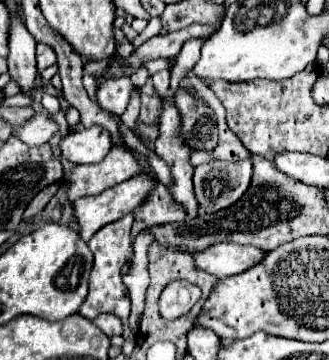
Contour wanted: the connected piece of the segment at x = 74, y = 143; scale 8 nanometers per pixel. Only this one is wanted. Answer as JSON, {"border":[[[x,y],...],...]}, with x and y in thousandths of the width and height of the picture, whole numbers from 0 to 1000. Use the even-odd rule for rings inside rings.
{"border":[[[304,353],[237,358],[225,369],[207,369],[182,392],[188,436],[225,458],[298,453],[322,436],[334,414],[340,414],[334,369],[322,369],[322,358]]]}

